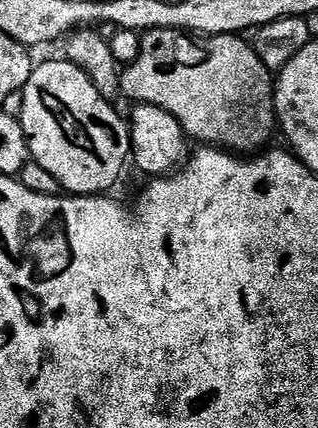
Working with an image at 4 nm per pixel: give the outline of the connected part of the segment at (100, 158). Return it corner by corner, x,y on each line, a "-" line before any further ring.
68,60
61,62
45,62
36,67
27,80
25,89
20,95
21,110
19,117
23,124
23,132
27,136
29,157
38,162
55,180
59,180
62,191
73,196
101,196
121,178
125,170
125,162
131,158
129,140
129,124
124,117
117,115
114,103
110,99
99,96
99,88
91,84
88,76
75,64

